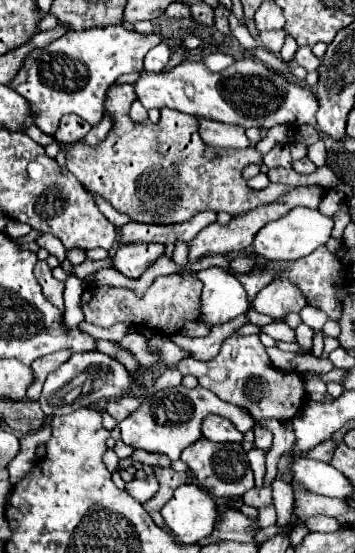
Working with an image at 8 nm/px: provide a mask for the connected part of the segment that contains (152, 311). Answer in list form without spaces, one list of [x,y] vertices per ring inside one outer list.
[[[159,276],[155,282],[143,292],[143,296],[135,294],[129,288],[115,288],[115,286],[87,286],[81,296],[81,310],[85,314],[85,320],[103,328],[109,328],[117,322],[129,322],[129,324],[143,324],[155,330],[157,334],[177,334],[181,332],[183,324],[187,320],[197,320],[197,308],[199,308],[199,296],[201,296],[201,280],[193,276]]]

